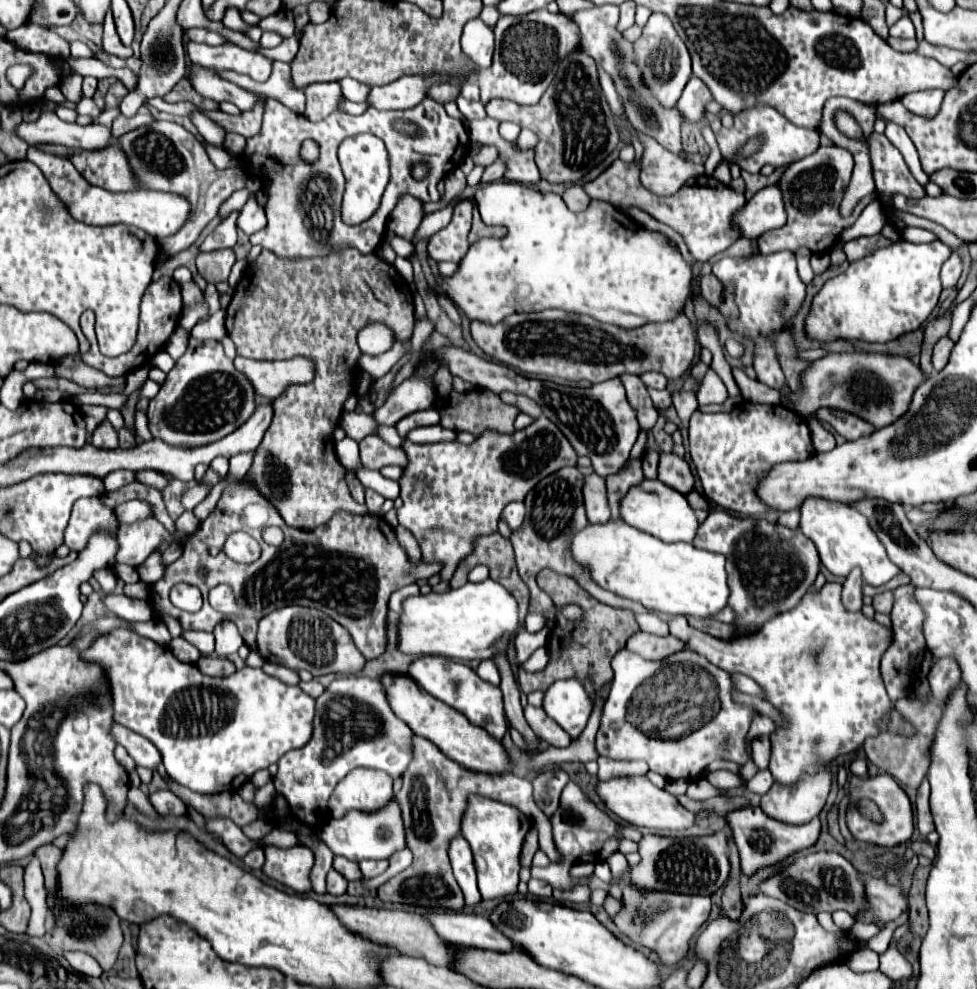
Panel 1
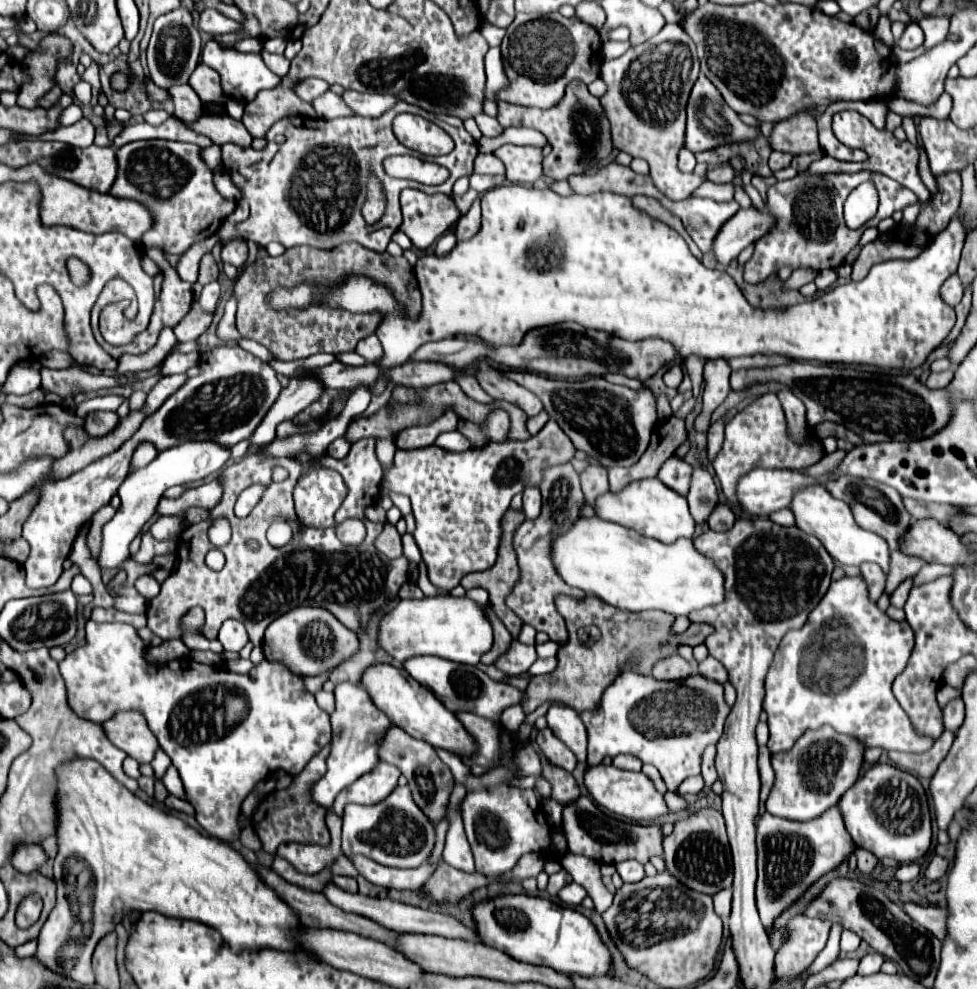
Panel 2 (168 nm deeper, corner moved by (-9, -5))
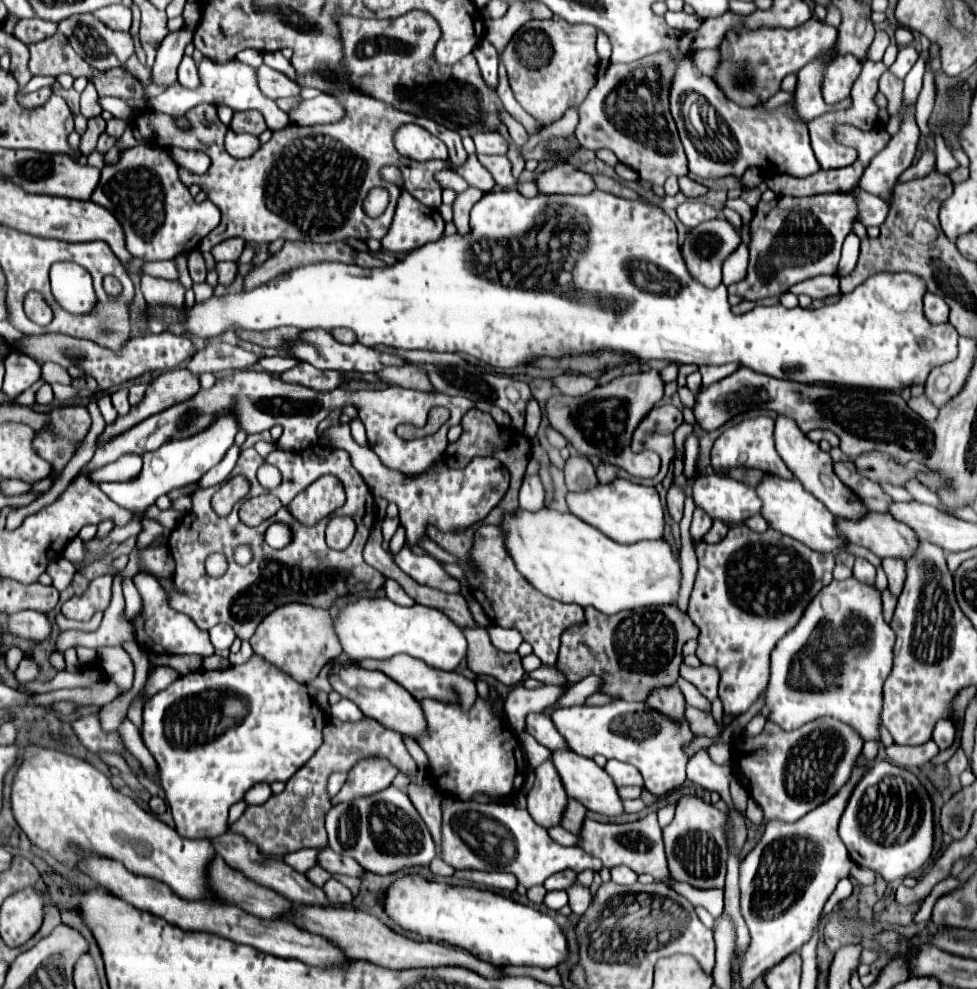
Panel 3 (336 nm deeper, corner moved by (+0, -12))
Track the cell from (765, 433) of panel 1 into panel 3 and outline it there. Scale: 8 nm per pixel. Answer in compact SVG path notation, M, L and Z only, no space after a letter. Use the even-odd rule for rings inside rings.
M755 416L747 418L731 428L727 428L713 444L711 450L711 466L717 476L727 476L729 468L745 466L745 468L759 468L763 472L777 474L781 478L791 478L793 474L787 470L787 466L781 462L775 444L773 444L773 418L771 416Z

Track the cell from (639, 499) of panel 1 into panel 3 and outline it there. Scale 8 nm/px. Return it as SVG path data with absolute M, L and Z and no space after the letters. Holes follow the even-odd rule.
M617 478L611 484L595 486L587 492L567 494L569 510L585 520L587 524L601 530L605 536L619 544L635 544L641 540L661 540L665 536L665 508L655 488L633 484L629 480Z

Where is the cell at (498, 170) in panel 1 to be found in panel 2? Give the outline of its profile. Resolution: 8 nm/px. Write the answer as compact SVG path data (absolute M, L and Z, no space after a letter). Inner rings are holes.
M474 173L470 177L470 187L476 189L478 193L484 193L496 185L502 185L502 183L504 183L504 177L490 177L490 175L478 175L478 173Z

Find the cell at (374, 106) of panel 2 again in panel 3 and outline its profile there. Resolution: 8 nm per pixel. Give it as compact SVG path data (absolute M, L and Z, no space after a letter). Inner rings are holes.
M319 94L313 100L303 100L299 108L289 112L293 124L313 126L313 124L331 124L345 116L343 104L329 94Z

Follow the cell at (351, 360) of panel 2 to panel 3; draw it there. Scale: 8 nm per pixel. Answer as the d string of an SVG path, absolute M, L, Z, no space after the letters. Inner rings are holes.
M277 354L277 356L271 356L271 358L259 358L259 362L257 362L263 370L267 370L269 374L275 374L275 376L279 376L279 374L283 374L285 370L289 370L289 368L295 368L297 364L299 364L299 360L295 360L293 356L285 356L285 354Z

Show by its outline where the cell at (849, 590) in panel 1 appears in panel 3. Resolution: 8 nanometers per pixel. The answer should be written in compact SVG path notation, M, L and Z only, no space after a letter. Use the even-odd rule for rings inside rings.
M857 558L855 560L855 568L853 568L853 576L859 580L859 582L865 582L869 586L875 584L875 566L871 566L867 560L863 558Z

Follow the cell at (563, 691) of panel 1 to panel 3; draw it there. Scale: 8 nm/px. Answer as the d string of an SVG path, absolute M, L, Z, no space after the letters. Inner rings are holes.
M529 714L527 718L527 724L525 724L525 730L535 736L537 742L541 742L543 746L547 746L549 750L565 750L569 748L567 746L567 740L559 734L559 730L555 728L555 724L551 722L549 716L545 714Z

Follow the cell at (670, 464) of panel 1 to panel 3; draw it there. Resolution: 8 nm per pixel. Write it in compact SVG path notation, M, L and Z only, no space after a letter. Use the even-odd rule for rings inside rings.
M695 508L695 512L693 512L693 522L691 522L691 536L693 536L695 540L701 540L703 534L711 528L711 524L713 524L713 518L709 518L709 514L703 512L701 508Z

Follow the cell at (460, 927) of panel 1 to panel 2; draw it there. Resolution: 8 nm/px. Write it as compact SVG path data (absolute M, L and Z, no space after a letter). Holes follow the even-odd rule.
M326 883L322 893L326 895L326 899L330 899L330 903L334 903L336 907L340 907L342 911L350 911L356 915L366 915L368 919L374 919L378 925L390 929L390 931L402 931L402 933L426 933L426 935L440 935L440 937L458 937L458 939L466 939L466 941L478 941L476 931L466 929L460 921L442 915L442 913L434 913L430 909L420 909L414 905L406 905L400 901L392 901L392 899L378 899L378 897L366 897L360 893L348 893L342 891L340 887L334 887L334 883Z

